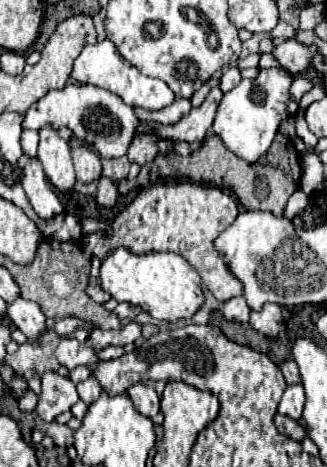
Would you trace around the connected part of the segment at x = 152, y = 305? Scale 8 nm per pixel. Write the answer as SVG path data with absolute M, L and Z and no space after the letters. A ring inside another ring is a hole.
M116 248L104 258L100 268L100 280L102 288L116 302L136 304L156 320L188 320L204 306L202 280L198 272L180 254L174 252L154 252L136 256L126 248Z

